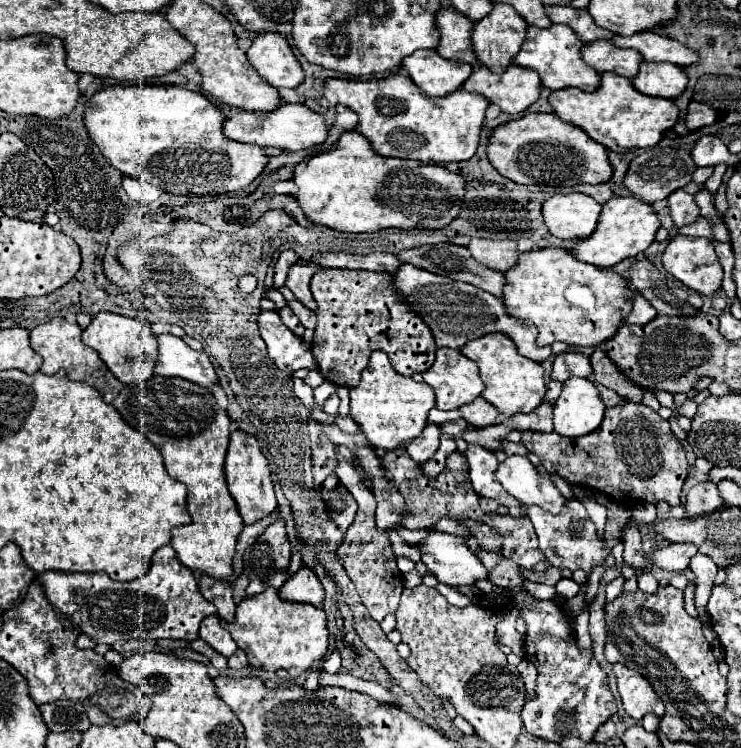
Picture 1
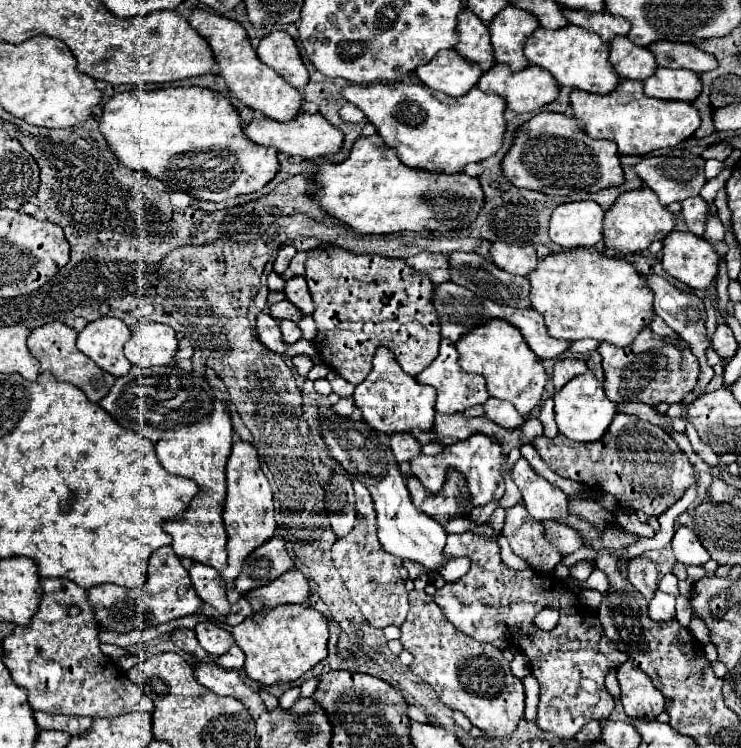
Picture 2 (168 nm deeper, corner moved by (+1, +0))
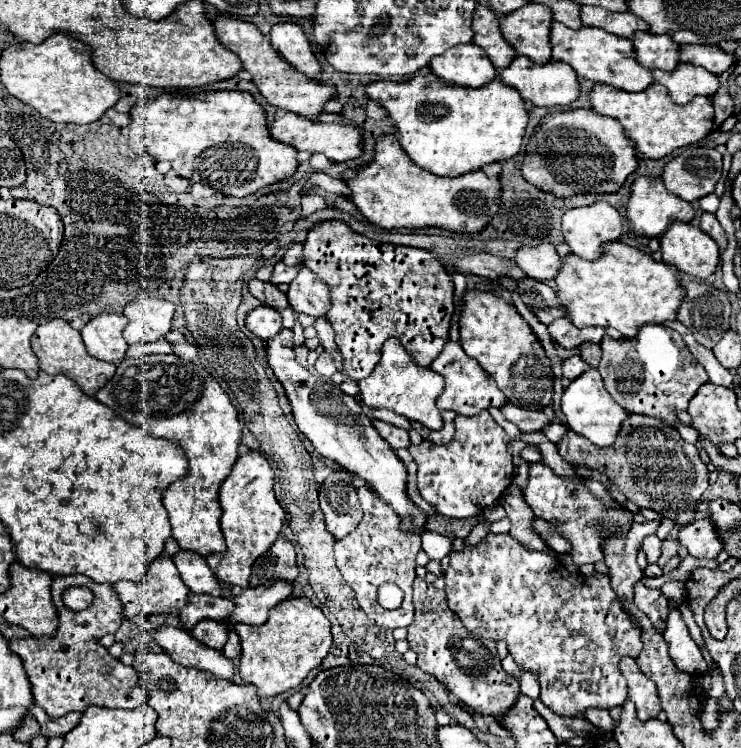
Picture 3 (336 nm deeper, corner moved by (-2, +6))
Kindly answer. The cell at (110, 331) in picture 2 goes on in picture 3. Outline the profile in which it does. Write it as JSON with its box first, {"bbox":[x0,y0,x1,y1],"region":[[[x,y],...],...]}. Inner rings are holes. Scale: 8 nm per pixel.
{"bbox":[82,314,128,364],"region":[[[98,314],[82,328],[84,346],[90,356],[120,364],[126,358],[128,344],[122,336],[128,320],[122,314]]]}

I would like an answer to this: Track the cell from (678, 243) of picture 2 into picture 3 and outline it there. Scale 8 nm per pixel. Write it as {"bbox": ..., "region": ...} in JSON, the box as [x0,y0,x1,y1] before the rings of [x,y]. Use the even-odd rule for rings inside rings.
{"bbox":[660,222,720,280],"region":[[[684,222],[672,224],[662,234],[660,248],[664,264],[674,266],[676,270],[698,280],[706,280],[708,276],[712,276],[720,260],[716,242],[698,226]]]}

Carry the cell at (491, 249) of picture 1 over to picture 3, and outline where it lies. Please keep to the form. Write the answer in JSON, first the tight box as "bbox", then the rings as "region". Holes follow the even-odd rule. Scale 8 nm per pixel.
{"bbox":[514,244,560,280],"region":[[[554,244],[522,246],[514,252],[514,262],[530,278],[538,280],[552,280],[552,276],[556,276],[560,268],[560,256],[556,254]]]}

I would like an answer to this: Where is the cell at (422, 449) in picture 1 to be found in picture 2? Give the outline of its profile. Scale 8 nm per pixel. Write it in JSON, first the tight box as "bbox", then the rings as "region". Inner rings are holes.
{"bbox":[389,434,421,464],"region":[[[389,434],[389,444],[399,464],[421,454],[421,444],[411,434]]]}

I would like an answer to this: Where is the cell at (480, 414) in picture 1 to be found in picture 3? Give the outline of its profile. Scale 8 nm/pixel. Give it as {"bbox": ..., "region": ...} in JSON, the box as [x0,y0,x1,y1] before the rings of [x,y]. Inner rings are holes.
{"bbox":[500,402,550,432],"region":[[[506,402],[500,410],[506,420],[510,420],[512,424],[518,426],[520,432],[536,432],[536,430],[542,430],[550,422],[550,418],[544,412],[526,410],[526,408],[520,408],[512,402]]]}

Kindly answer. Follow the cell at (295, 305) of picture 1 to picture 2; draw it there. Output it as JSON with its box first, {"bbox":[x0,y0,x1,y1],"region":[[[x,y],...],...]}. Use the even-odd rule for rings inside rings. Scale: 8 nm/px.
{"bbox":[269,300,303,322],"region":[[[283,300],[283,302],[277,302],[277,304],[271,304],[269,306],[269,314],[277,320],[293,320],[293,322],[299,322],[303,318],[303,314],[299,314],[299,310],[289,302],[289,300]]]}

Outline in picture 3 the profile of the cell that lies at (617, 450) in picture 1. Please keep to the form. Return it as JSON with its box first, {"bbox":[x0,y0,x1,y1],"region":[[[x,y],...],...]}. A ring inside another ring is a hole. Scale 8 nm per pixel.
{"bbox":[556,424,708,526],"region":[[[658,424],[644,432],[618,432],[616,442],[608,448],[600,448],[580,434],[566,430],[564,438],[556,442],[556,448],[564,460],[574,466],[586,466],[598,470],[610,478],[610,482],[640,508],[650,508],[668,520],[684,526],[694,520],[696,502],[708,488],[708,468],[702,462],[698,448],[686,442],[676,428]]]}

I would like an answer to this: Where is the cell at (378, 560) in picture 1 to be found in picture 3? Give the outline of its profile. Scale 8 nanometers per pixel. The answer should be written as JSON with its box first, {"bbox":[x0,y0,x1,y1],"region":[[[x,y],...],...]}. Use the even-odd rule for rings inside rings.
{"bbox":[336,486,420,630],"region":[[[368,486],[358,488],[358,500],[364,510],[364,518],[354,532],[336,542],[336,564],[346,580],[346,584],[354,590],[360,608],[364,608],[366,616],[384,630],[394,630],[400,626],[410,626],[414,608],[412,608],[412,582],[416,578],[416,554],[420,552],[420,536],[406,536],[400,532],[400,518],[390,512],[386,504],[380,504],[376,496],[372,496]],[[384,582],[394,582],[404,592],[404,602],[398,610],[386,610],[376,602],[378,586]]]}

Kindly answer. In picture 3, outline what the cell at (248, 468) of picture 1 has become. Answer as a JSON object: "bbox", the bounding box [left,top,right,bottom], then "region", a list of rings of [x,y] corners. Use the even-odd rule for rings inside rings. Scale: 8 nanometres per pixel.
{"bbox":[206,450,284,588],"region":[[[248,450],[238,456],[230,476],[220,488],[220,504],[220,528],[224,532],[228,548],[222,554],[206,556],[206,562],[220,582],[246,588],[254,560],[276,542],[284,524],[284,510],[274,496],[274,472],[260,452]]]}

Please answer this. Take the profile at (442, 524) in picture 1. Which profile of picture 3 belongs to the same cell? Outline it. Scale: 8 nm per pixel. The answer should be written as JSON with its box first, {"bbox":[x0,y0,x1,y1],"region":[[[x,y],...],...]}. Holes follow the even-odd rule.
{"bbox":[444,534,643,718],"region":[[[488,534],[480,544],[470,546],[464,544],[462,550],[452,550],[450,554],[450,566],[444,574],[446,580],[446,598],[448,598],[448,606],[450,610],[462,620],[462,624],[468,628],[468,632],[478,634],[482,638],[490,638],[490,640],[506,640],[508,644],[508,652],[514,656],[516,664],[522,668],[532,670],[538,676],[540,682],[540,700],[554,710],[560,716],[568,716],[568,718],[578,718],[582,716],[588,708],[614,708],[626,702],[626,680],[622,678],[620,670],[618,670],[618,662],[624,656],[630,656],[636,659],[643,649],[642,640],[640,640],[640,628],[636,624],[636,620],[632,616],[628,616],[622,610],[622,604],[616,596],[616,592],[610,588],[610,580],[604,574],[594,574],[590,578],[584,578],[582,574],[570,574],[562,562],[558,562],[554,556],[546,556],[544,552],[528,552],[522,544],[516,544],[516,540],[512,540],[510,534]]]}

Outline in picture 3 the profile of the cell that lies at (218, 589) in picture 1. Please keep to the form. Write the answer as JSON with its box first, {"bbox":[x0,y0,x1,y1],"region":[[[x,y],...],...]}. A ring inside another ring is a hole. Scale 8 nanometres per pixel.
{"bbox":[174,550,222,596],"region":[[[180,550],[174,554],[174,564],[180,572],[180,578],[194,594],[210,594],[210,596],[222,596],[222,586],[216,580],[214,572],[208,568],[204,556]]]}

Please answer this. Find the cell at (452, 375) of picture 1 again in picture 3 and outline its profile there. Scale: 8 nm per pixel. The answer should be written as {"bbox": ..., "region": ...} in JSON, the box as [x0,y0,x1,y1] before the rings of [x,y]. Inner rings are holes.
{"bbox":[430,340,506,416],"region":[[[448,340],[444,350],[440,352],[440,356],[430,364],[430,368],[434,372],[438,372],[446,386],[444,386],[444,392],[438,396],[436,404],[440,410],[452,410],[456,414],[462,414],[462,416],[476,416],[480,414],[482,410],[494,406],[494,408],[500,408],[500,404],[504,404],[506,396],[502,394],[502,390],[494,384],[492,378],[488,378],[488,374],[480,368],[480,364],[476,364],[476,360],[468,358],[462,350],[462,346],[454,340]]]}

